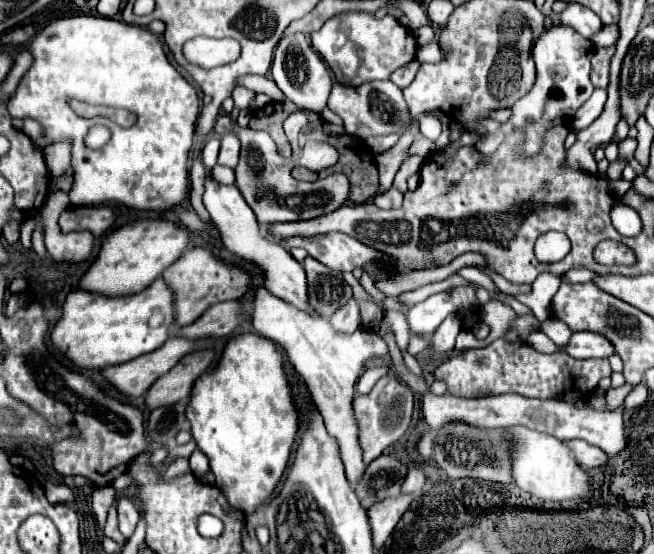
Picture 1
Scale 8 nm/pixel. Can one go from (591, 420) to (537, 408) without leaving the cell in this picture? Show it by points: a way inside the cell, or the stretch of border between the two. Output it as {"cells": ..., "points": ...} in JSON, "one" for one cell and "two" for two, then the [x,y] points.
{"cells":"one","points":[[571,420],[561,412]]}

